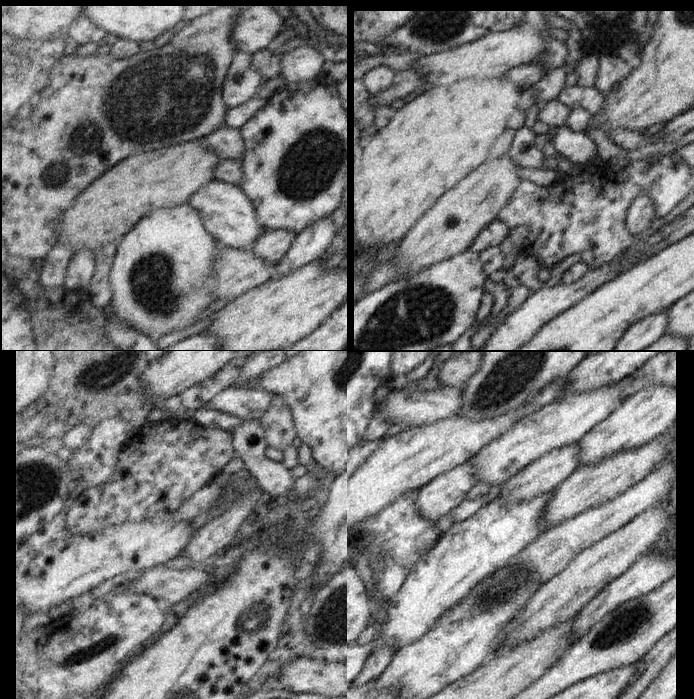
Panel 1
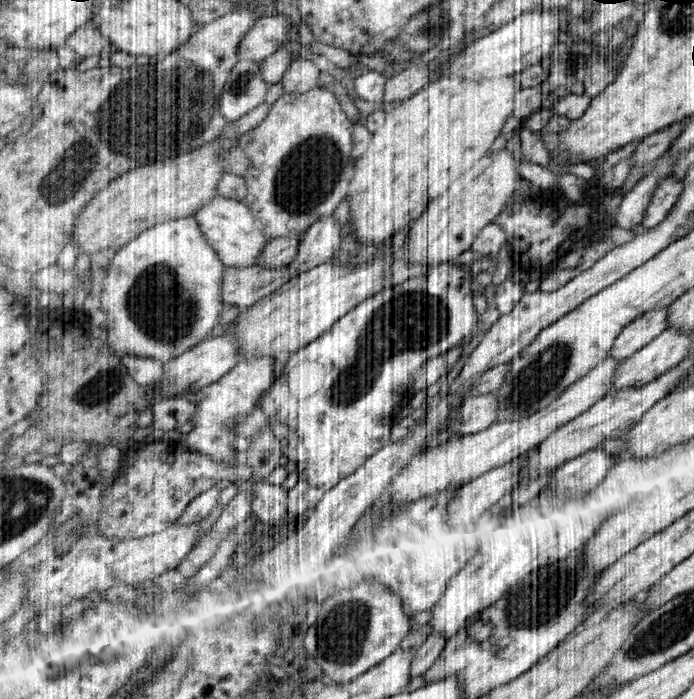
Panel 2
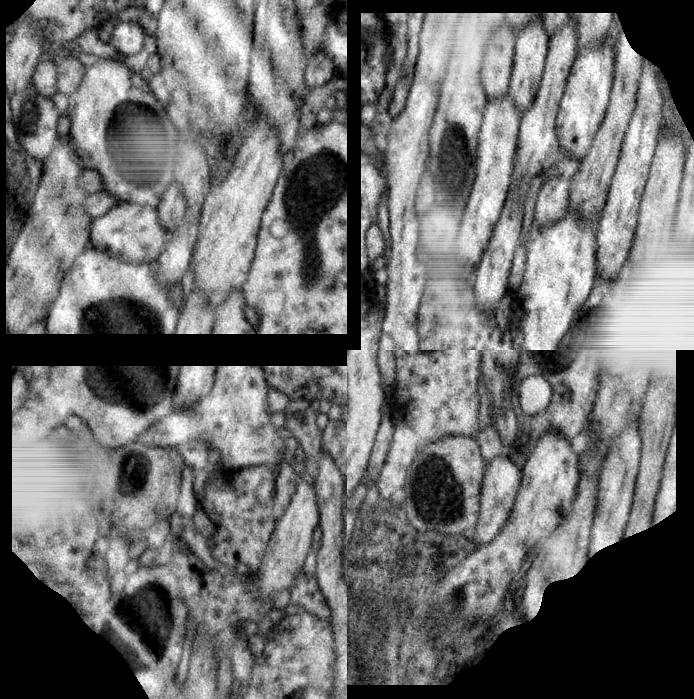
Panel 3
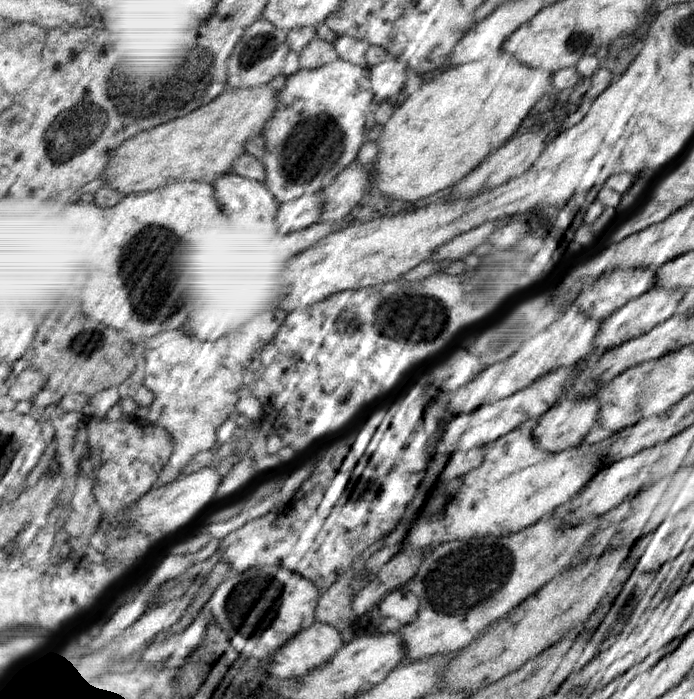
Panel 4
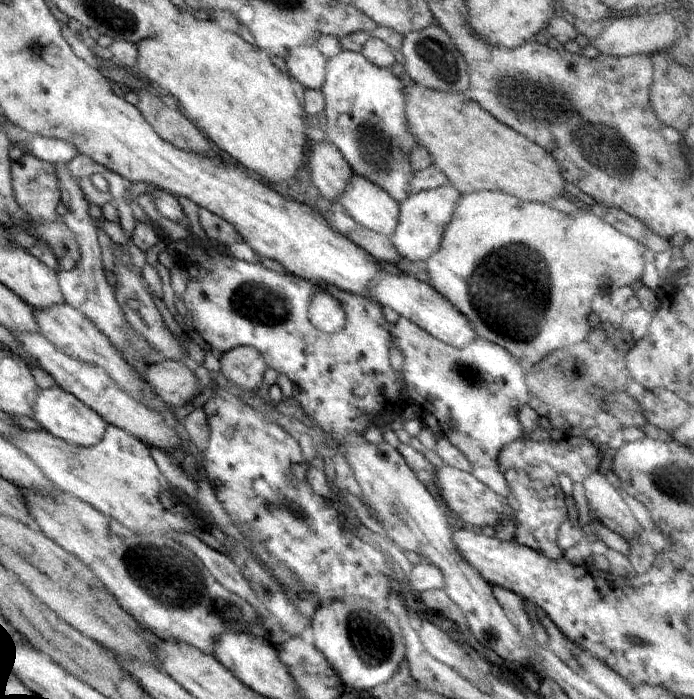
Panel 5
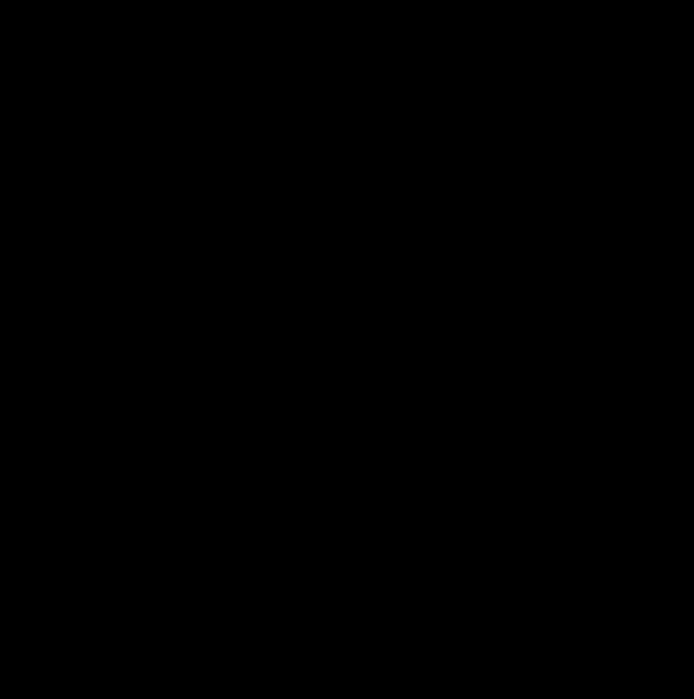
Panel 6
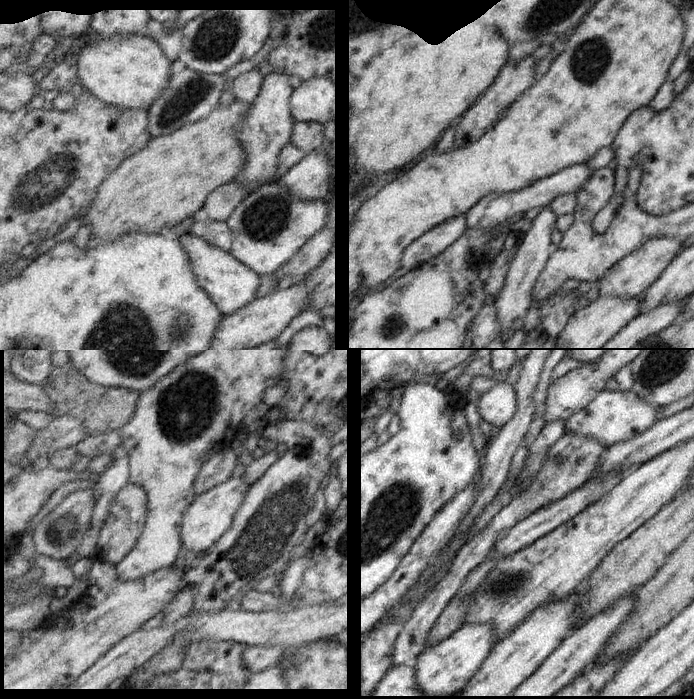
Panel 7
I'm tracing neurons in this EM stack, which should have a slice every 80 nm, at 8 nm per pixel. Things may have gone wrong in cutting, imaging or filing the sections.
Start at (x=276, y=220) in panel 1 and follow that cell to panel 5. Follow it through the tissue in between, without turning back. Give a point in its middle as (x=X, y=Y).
(x=364, y=105)

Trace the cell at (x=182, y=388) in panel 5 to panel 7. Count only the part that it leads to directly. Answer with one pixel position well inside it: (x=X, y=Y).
(x=499, y=405)

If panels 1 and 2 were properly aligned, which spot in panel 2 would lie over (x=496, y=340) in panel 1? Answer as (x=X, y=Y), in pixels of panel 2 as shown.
(x=487, y=349)

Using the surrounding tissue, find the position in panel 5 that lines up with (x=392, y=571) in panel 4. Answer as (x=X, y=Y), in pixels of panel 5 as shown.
(x=240, y=582)

